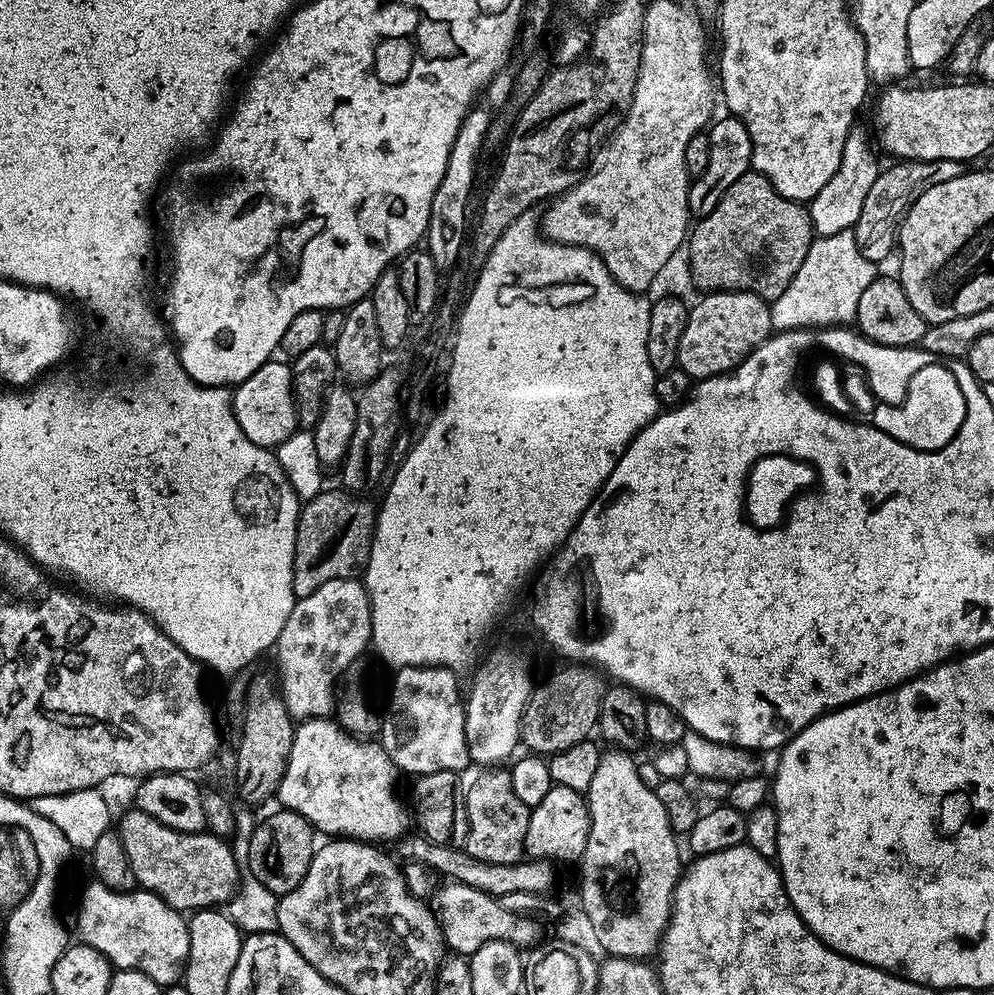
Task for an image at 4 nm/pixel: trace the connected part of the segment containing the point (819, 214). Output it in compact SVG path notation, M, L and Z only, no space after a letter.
M854 126L848 132L846 146L842 146L842 162L834 178L830 178L830 182L826 182L826 186L822 186L822 190L818 190L816 197L807 205L808 216L812 220L812 231L817 237L855 229L862 214L862 202L866 202L870 186L874 186L874 182L881 174L882 163L880 164L879 158L876 157L877 149L874 144L872 149L867 130L860 127Z

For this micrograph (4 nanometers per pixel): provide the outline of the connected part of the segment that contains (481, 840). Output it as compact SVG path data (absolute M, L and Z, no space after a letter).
M480 770L472 781L467 781L464 788L464 805L468 815L468 833L463 849L474 858L482 858L482 862L502 862L503 864L516 864L525 859L524 839L526 826L530 826L530 810L518 794L514 794L514 782L511 771L494 772L498 770Z

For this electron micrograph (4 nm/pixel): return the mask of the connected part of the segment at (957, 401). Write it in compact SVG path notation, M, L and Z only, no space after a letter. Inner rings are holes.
M939 361L927 364L910 378L901 404L877 403L875 407L870 417L872 426L920 452L936 452L948 445L966 416L966 402L957 378L949 365Z

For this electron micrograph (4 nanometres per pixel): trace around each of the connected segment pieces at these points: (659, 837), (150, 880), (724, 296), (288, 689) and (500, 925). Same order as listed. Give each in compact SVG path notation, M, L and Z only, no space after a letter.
M608 750L601 755L598 770L590 781L586 793L590 814L590 838L579 861L581 906L583 906L595 936L602 942L609 957L622 956L625 960L640 960L653 955L654 945L659 941L670 915L670 901L676 891L676 882L682 875L680 848L676 845L677 833L666 818L666 809L658 802L655 788L646 786L638 778L637 761L631 760L624 750Z
M133 807L120 820L120 841L130 858L137 885L153 892L181 914L227 905L240 879L232 845L227 839L203 832L179 832Z
M710 292L699 297L701 300L688 309L686 331L682 333L682 342L678 342L677 365L693 381L708 380L711 376L721 376L723 372L731 372L758 347L763 340L773 335L771 310L769 301L752 292Z
M353 578L318 586L314 594L297 599L286 626L282 626L282 634L274 645L276 664L280 667L278 691L293 721L331 717L338 700L338 681L373 643L372 607L368 589L360 582Z
M455 882L441 883L436 893L430 897L430 907L440 924L445 945L451 951L453 948L452 952L457 957L469 958L480 947L495 940L505 940L515 946L532 946L541 939L540 928L531 920L531 915L507 912L499 906L497 897L482 894L482 890L474 890L474 886Z

